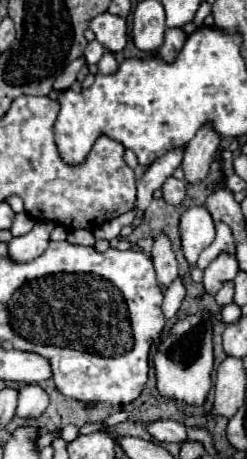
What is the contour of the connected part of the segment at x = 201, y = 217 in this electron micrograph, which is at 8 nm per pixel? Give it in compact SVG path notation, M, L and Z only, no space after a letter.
M193 206L181 216L179 228L185 258L191 266L195 266L199 252L205 250L215 238L215 222L205 206Z

